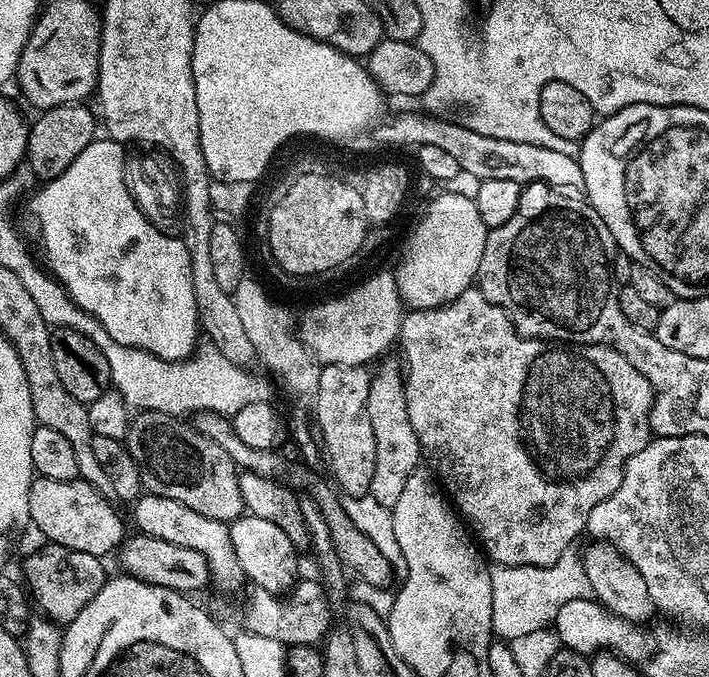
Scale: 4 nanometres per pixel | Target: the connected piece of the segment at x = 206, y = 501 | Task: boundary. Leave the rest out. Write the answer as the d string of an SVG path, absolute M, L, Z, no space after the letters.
M140 410L131 417L126 443L140 471L141 485L151 495L174 498L206 518L231 522L245 515L240 472L230 454L184 422L169 412Z

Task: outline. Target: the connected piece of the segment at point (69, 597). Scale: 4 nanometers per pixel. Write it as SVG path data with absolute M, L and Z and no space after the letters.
M51 542L43 546L45 548L40 548L25 558L22 580L35 607L37 604L50 620L66 626L84 609L86 602L90 602L90 598L94 598L94 594L102 590L106 573L100 565L103 563L99 556L85 552L70 552L66 546Z

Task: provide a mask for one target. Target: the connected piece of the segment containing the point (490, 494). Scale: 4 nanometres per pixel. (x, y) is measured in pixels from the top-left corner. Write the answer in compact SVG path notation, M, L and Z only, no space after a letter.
M468 287L458 294L456 300L438 308L405 311L400 321L398 344L404 347L406 406L410 414L410 426L414 426L414 434L418 434L421 457L447 499L454 505L455 511L462 517L463 523L470 529L471 535L478 541L485 557L493 565L510 568L548 568L558 562L558 558L562 558L562 554L573 547L576 535L585 531L590 510L614 494L624 477L625 463L638 450L645 448L650 439L649 431L642 428L614 428L612 416L608 416L606 408L602 408L600 396L586 392L586 376L576 376L572 372L568 356L561 356L559 352L545 352L542 355L538 340L519 335L508 315L496 304L489 304L479 287Z

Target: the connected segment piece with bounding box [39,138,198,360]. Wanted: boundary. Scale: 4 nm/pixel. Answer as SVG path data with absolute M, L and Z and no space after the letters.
M100 138L93 140L90 146L86 146L86 150L82 150L82 154L78 154L78 158L74 158L74 162L70 162L70 166L61 176L49 180L43 185L44 193L42 193L43 188L39 193L39 196L41 195L40 232L44 235L44 252L48 255L49 265L47 264L47 267L50 269L51 275L59 280L61 286L67 288L68 292L72 295L72 301L82 310L89 312L103 326L106 334L110 338L114 338L114 342L118 342L122 346L141 348L163 360L187 359L197 347L197 345L195 346L196 334L198 336L194 288L191 286L190 256L181 250L180 244L165 242L164 236L150 234L150 230L146 226L142 226L144 220L139 220L132 213L132 204L126 202L124 187L118 186L118 180L122 177L122 172L118 168L118 152L121 150L121 145L115 142L103 144L102 140Z

